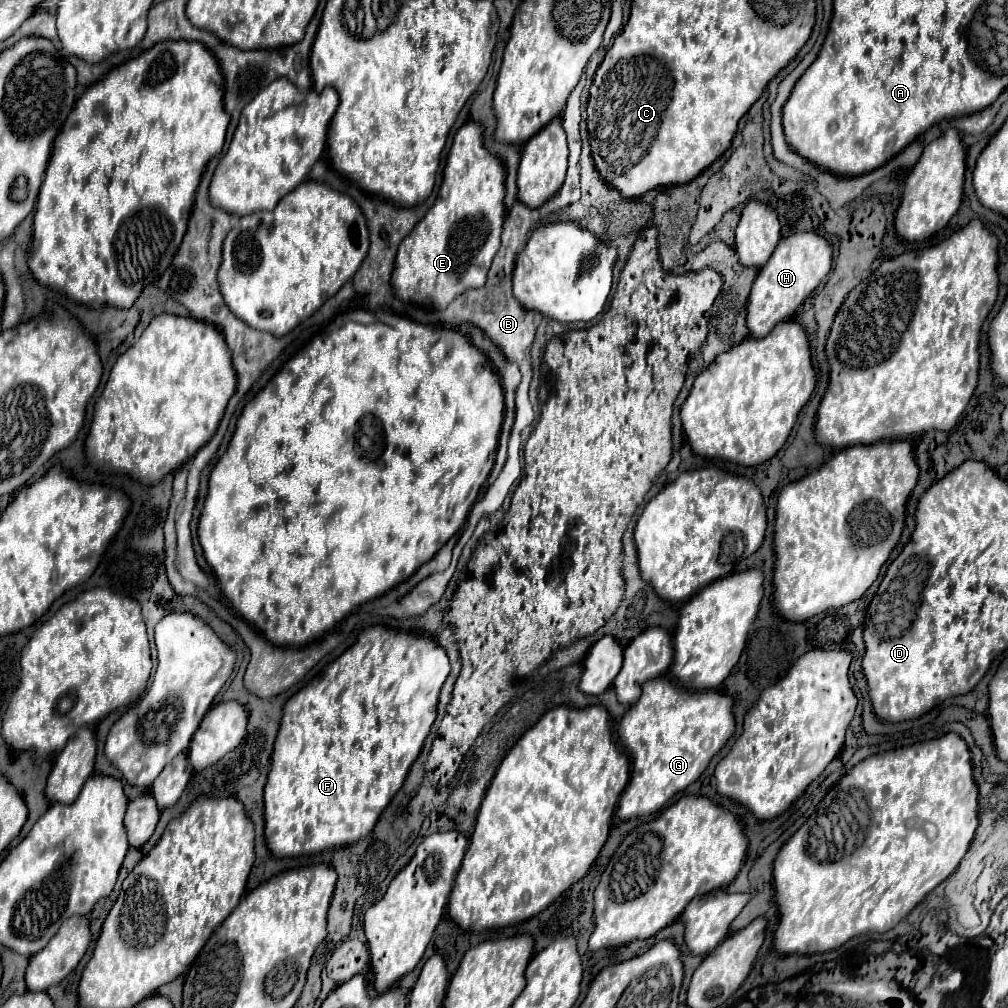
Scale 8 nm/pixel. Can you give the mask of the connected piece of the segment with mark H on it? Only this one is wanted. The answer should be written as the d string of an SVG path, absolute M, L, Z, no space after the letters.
M798 232L780 240L772 258L760 268L746 306L746 326L752 338L764 338L778 322L788 320L806 296L824 280L832 268L832 246L816 232Z

